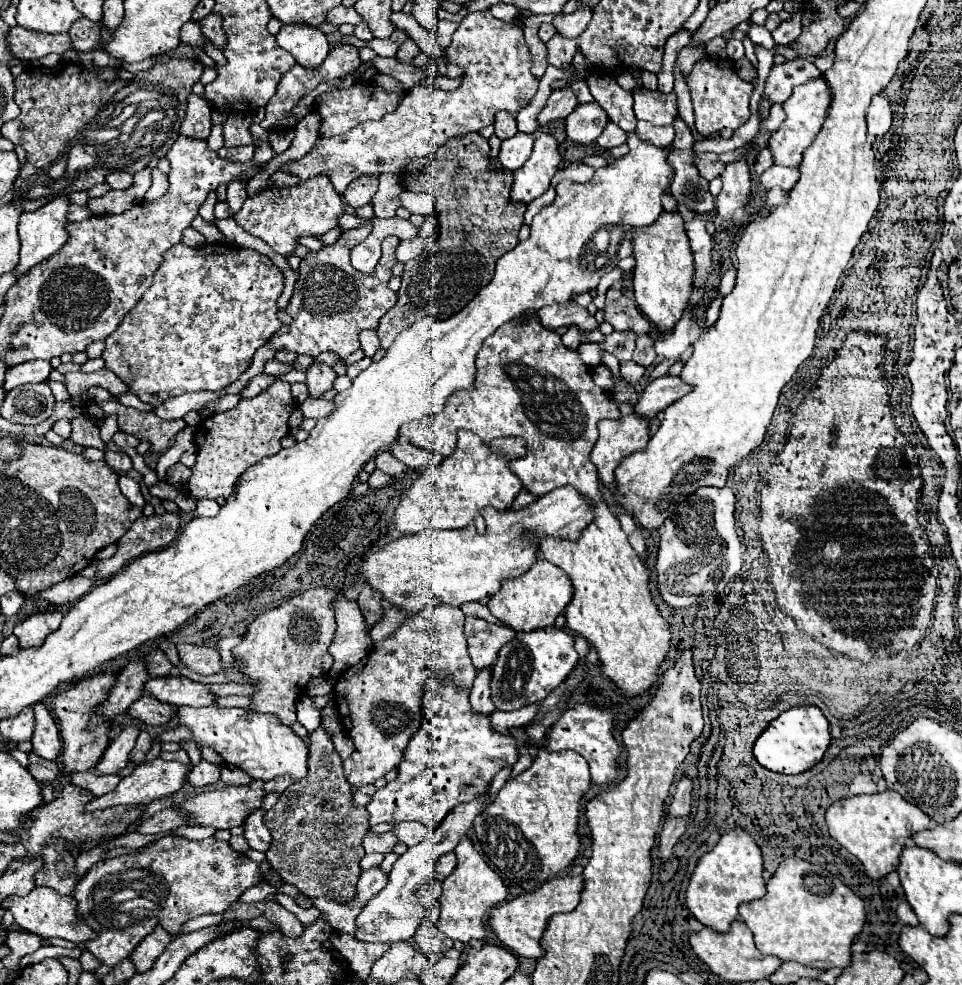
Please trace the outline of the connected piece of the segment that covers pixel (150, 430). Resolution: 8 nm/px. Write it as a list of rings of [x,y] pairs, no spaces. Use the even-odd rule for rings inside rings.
[[[114,398],[108,402],[102,402],[100,408],[110,416],[118,416],[118,428],[126,434],[138,436],[138,440],[150,440],[152,452],[164,452],[170,444],[170,440],[186,428],[186,422],[180,420],[162,420],[154,412],[138,412],[134,408],[122,406]]]

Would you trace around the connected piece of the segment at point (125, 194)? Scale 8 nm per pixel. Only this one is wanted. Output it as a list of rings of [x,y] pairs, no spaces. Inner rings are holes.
[[[144,168],[140,172],[134,174],[134,182],[130,188],[126,190],[118,190],[118,192],[106,192],[100,198],[90,198],[86,208],[94,214],[94,216],[106,216],[106,214],[124,214],[128,208],[132,208],[134,204],[144,200],[144,194],[150,188],[150,168]]]

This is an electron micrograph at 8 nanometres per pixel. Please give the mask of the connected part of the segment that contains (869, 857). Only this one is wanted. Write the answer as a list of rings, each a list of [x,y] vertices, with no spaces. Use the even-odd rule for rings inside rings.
[[[886,790],[880,794],[852,796],[834,802],[826,810],[826,824],[830,836],[864,864],[866,874],[872,880],[880,880],[896,870],[896,864],[900,864],[900,852],[912,834],[930,828],[930,818],[914,804],[908,804],[898,792]]]

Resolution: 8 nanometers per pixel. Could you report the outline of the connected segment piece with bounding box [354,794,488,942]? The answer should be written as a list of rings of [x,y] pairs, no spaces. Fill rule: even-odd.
[[[480,796],[472,802],[460,804],[458,808],[454,808],[444,822],[440,824],[438,830],[432,832],[432,836],[424,838],[420,844],[408,848],[392,866],[390,874],[388,874],[388,884],[386,888],[374,896],[370,900],[370,904],[364,906],[364,910],[358,914],[356,918],[356,934],[354,938],[360,942],[402,942],[402,940],[410,940],[416,932],[416,928],[422,924],[426,910],[418,904],[416,900],[416,890],[426,884],[430,880],[430,876],[434,874],[434,864],[436,860],[446,854],[452,852],[456,848],[456,844],[466,836],[466,832],[470,830],[474,818],[484,810],[484,802],[488,800],[488,796]]]

